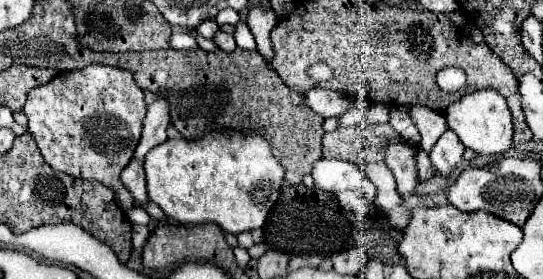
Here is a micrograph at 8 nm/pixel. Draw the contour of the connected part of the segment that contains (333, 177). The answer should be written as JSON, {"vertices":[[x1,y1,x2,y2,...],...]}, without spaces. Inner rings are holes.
{"vertices":[[319,159,311,171,315,185,321,187,323,191,331,191,331,193,339,193,345,189,353,189,353,191,363,191,365,197,369,199,369,203,375,203,375,195,377,189,375,185,367,179,367,175,353,163,343,161,343,159]]}

